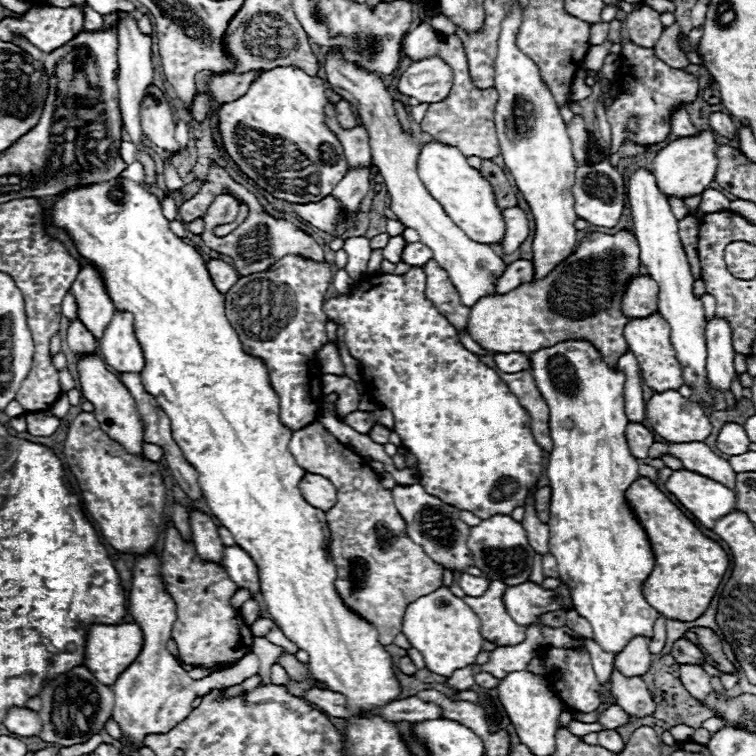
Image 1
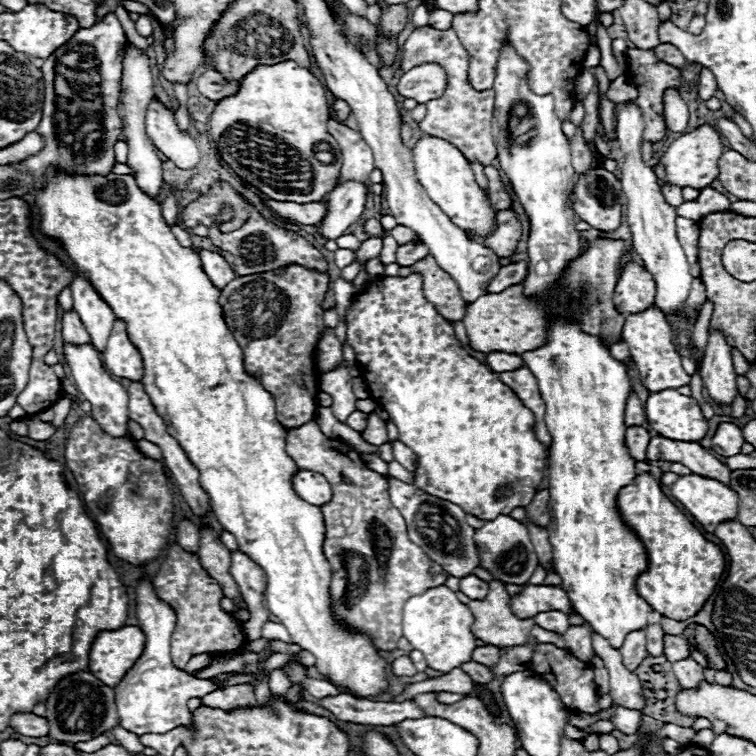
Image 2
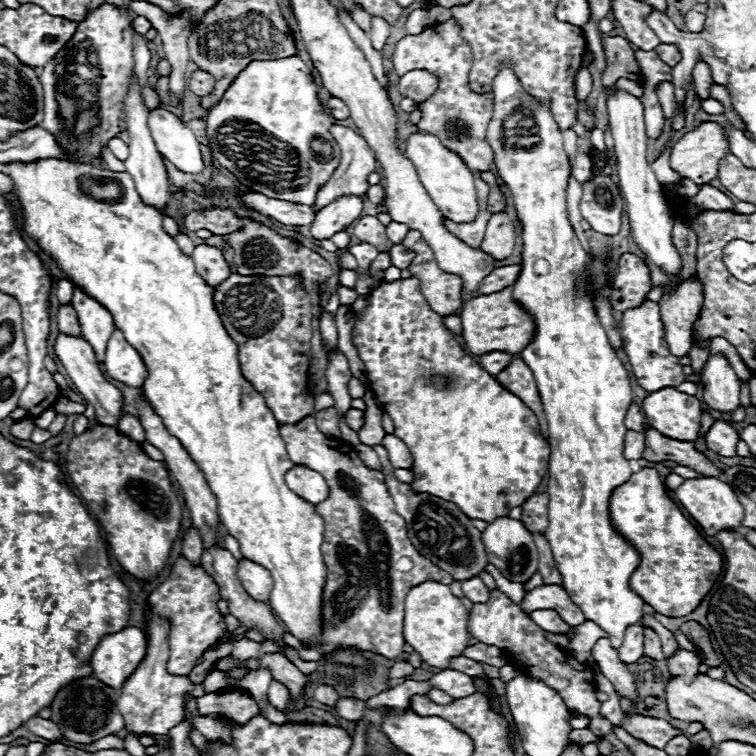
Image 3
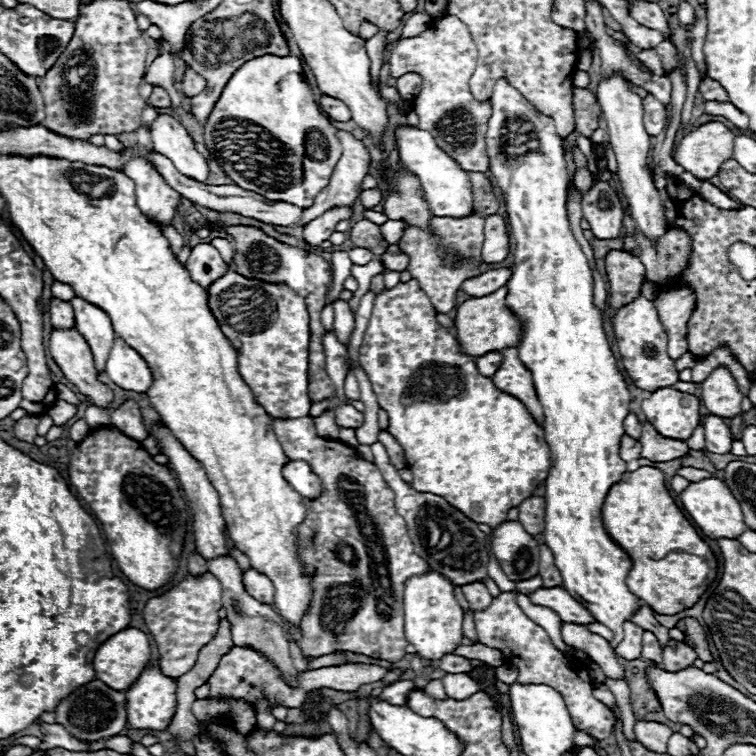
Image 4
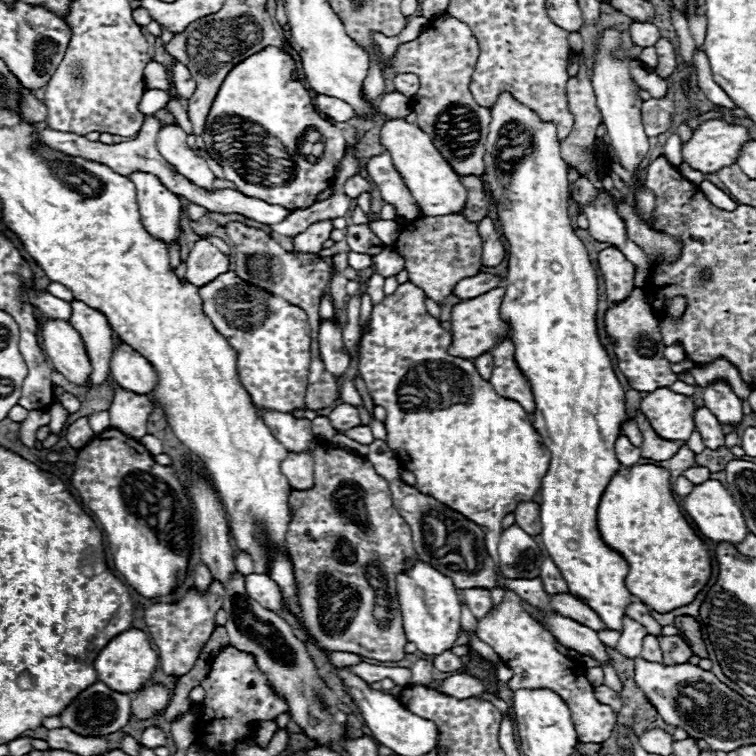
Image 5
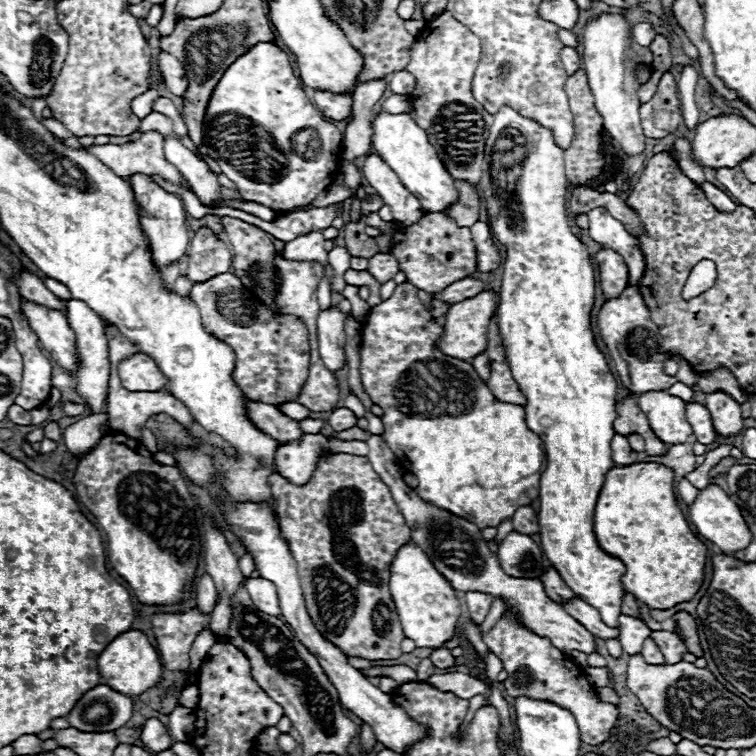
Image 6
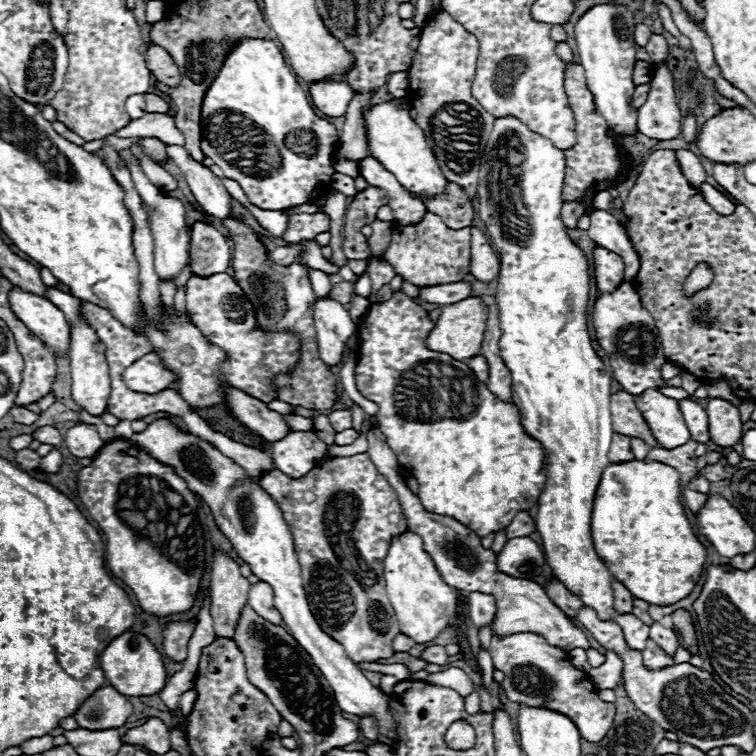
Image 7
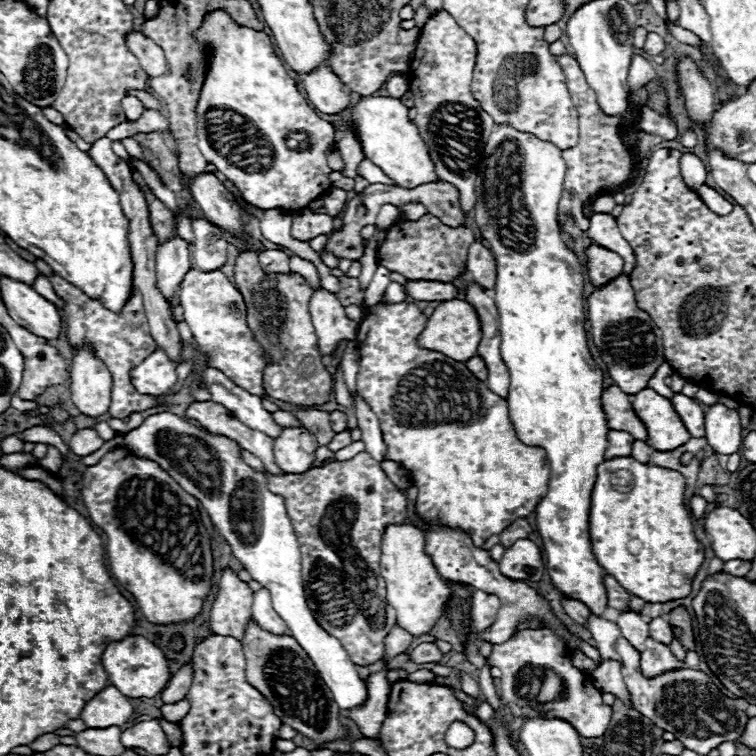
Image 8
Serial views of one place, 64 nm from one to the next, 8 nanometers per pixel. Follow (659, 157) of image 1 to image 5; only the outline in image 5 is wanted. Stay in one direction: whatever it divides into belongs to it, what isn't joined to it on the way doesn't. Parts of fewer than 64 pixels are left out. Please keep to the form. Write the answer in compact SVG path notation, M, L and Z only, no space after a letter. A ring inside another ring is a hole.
M706 120L682 146L682 156L684 162L704 174L718 172L724 166L736 164L742 146L748 140L752 140L750 132L740 124L726 120Z

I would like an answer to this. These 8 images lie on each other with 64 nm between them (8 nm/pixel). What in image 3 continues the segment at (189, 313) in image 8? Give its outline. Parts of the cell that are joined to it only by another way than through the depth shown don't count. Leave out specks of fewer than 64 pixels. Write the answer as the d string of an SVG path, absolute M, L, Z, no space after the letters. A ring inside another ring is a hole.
M232 274L214 288L214 308L226 332L238 346L242 376L264 396L280 424L296 424L314 412L314 392L308 380L312 312L310 298L294 276Z

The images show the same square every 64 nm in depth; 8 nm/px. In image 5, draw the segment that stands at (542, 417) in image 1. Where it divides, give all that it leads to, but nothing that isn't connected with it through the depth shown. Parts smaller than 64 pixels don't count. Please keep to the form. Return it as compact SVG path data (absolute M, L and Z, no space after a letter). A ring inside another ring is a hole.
M498 342L492 350L490 350L492 358L494 358L494 370L492 370L492 378L488 380L494 388L494 392L506 400L514 400L520 406L524 406L524 410L528 414L534 412L534 398L530 392L528 382L522 378L516 362L514 362L514 346L512 342Z

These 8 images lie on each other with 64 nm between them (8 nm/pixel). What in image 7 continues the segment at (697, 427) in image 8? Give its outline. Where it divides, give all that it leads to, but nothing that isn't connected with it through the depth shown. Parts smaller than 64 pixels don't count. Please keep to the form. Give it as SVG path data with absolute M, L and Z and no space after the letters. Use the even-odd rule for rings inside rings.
M690 398L678 400L678 404L680 404L680 412L684 416L684 422L688 424L688 430L690 430L692 440L706 444L710 440L710 436L708 436L708 416L706 416L706 410L698 402L694 402Z

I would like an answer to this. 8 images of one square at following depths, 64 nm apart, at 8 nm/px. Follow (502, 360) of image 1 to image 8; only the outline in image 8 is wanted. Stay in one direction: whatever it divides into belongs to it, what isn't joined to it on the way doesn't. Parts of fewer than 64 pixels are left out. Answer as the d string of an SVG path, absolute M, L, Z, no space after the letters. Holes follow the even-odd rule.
M474 356L474 358L470 358L468 362L466 362L466 368L478 378L478 380L482 380L482 382L486 382L486 378L488 378L488 372L486 372L486 364L484 364L484 360L482 358L478 358L478 356Z

